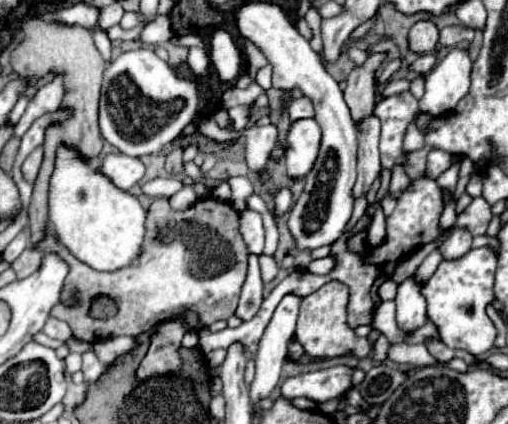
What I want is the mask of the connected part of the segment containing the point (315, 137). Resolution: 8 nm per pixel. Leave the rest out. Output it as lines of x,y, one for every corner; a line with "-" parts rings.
314,118
296,120
286,136
286,168
290,180
302,180
314,166
320,150
320,126

